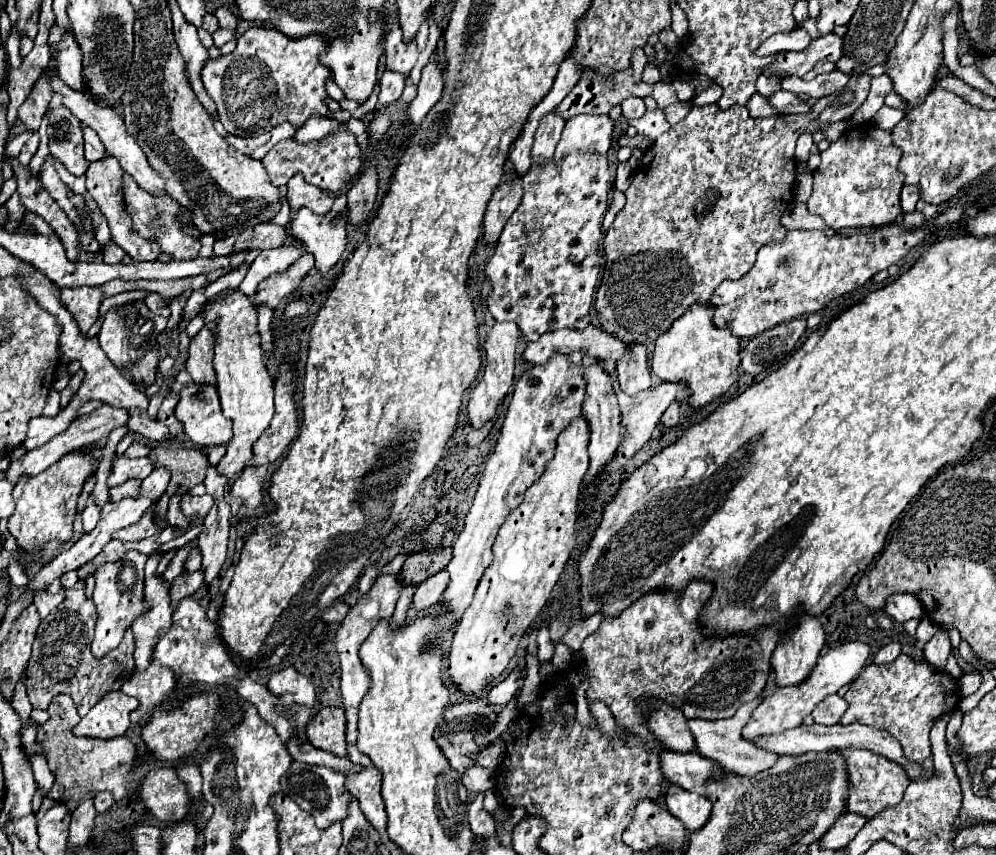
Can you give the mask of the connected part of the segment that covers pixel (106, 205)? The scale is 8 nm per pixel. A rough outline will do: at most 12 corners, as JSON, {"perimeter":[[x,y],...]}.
{"perimeter":[[115,157],[91,163],[87,191],[111,239],[133,261],[157,261],[161,247],[129,223]]}

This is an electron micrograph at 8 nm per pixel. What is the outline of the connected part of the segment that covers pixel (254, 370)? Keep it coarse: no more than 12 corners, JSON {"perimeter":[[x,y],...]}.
{"perimeter":[[225,289],[201,309],[215,325],[217,391],[233,439],[217,471],[265,515],[267,467],[245,467],[273,417],[257,309]]}

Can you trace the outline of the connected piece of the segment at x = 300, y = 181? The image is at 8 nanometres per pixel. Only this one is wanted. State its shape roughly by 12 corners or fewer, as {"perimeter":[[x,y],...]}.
{"perimeter":[[301,175],[287,183],[291,211],[307,207],[317,215],[331,211],[335,197],[305,183]]}

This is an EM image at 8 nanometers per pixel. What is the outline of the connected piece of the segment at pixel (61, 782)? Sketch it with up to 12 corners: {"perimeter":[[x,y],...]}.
{"perimeter":[[57,695],[39,725],[49,799],[127,797],[135,745],[75,737],[77,709]]}

